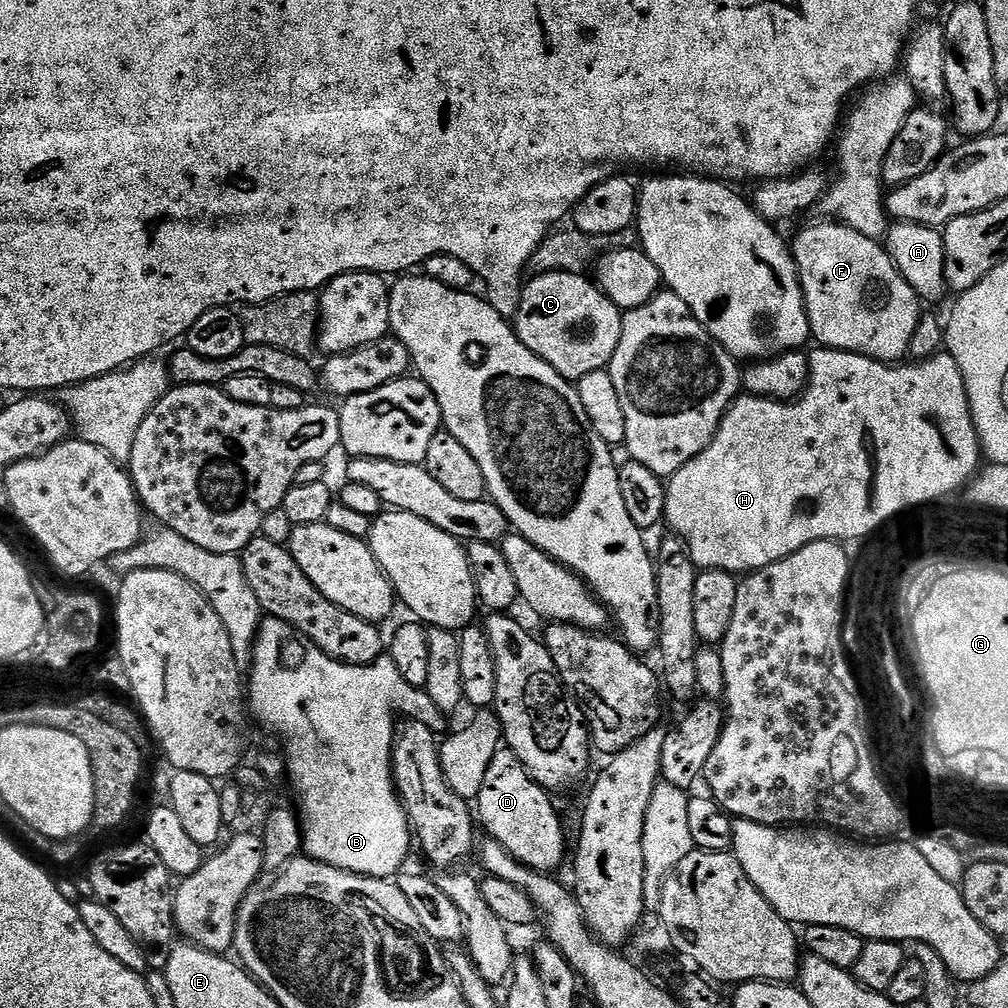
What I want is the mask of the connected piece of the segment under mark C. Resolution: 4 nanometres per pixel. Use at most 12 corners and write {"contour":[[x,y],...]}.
{"contour":[[542,272],[516,337],[573,382],[607,369],[622,309],[587,275]]}

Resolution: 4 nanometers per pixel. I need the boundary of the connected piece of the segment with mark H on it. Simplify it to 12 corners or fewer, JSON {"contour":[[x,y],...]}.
{"contour":[[816,346],[667,477],[697,569],[871,537],[982,453],[952,356]]}

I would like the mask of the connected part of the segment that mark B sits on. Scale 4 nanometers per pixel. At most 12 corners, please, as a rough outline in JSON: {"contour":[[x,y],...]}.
{"contour":[[273,616],[246,704],[284,747],[303,851],[395,877],[414,833],[392,715],[449,717],[385,654]]}

